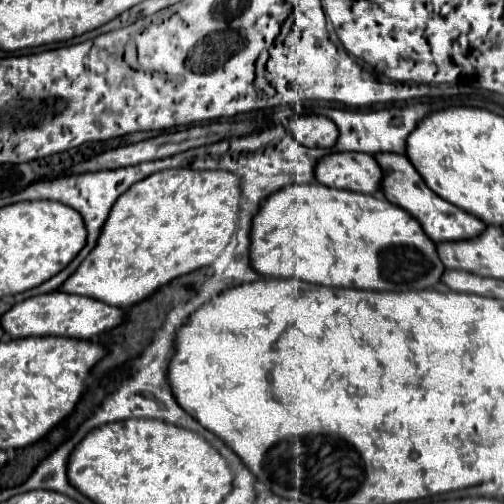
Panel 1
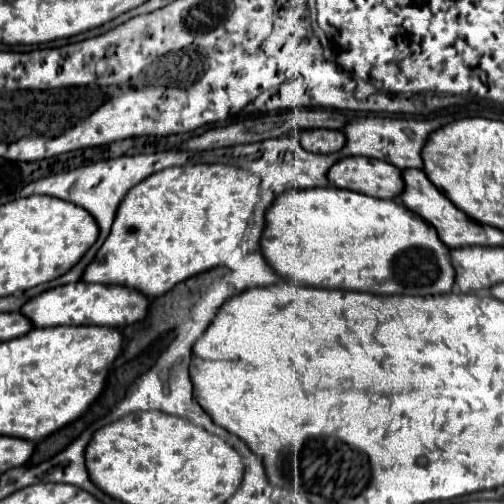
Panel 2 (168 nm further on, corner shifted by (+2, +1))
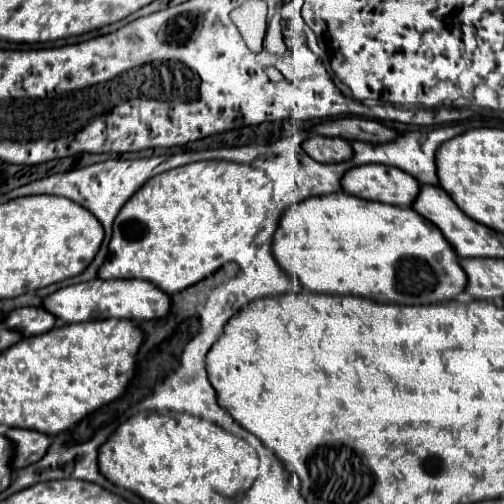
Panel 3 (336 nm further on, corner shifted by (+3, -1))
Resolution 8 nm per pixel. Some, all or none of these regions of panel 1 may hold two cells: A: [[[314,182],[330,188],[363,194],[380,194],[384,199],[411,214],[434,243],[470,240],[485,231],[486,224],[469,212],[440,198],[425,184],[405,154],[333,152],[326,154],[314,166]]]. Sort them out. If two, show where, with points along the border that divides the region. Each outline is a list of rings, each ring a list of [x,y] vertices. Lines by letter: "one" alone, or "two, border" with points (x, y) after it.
A: two, border (374, 155), (374, 160), (381, 173), (378, 187), (379, 193)

